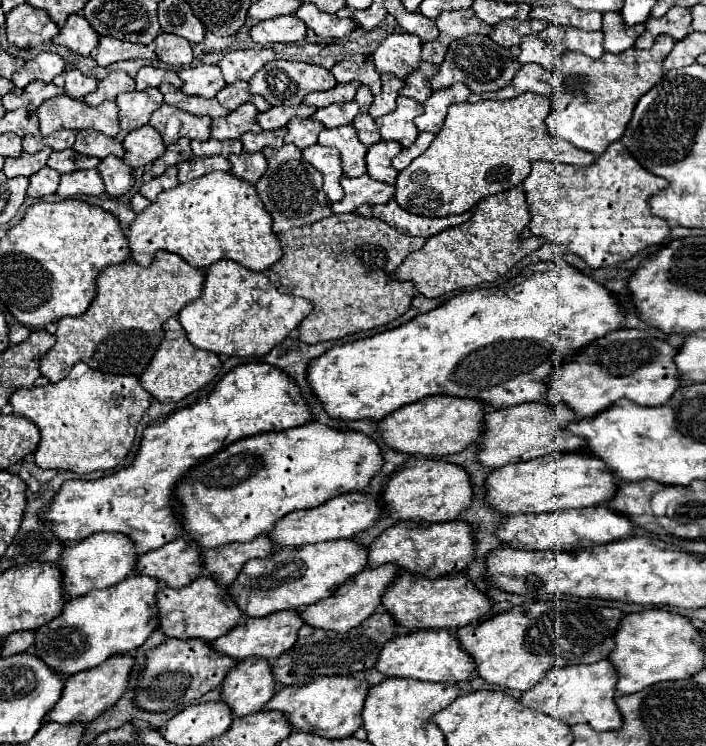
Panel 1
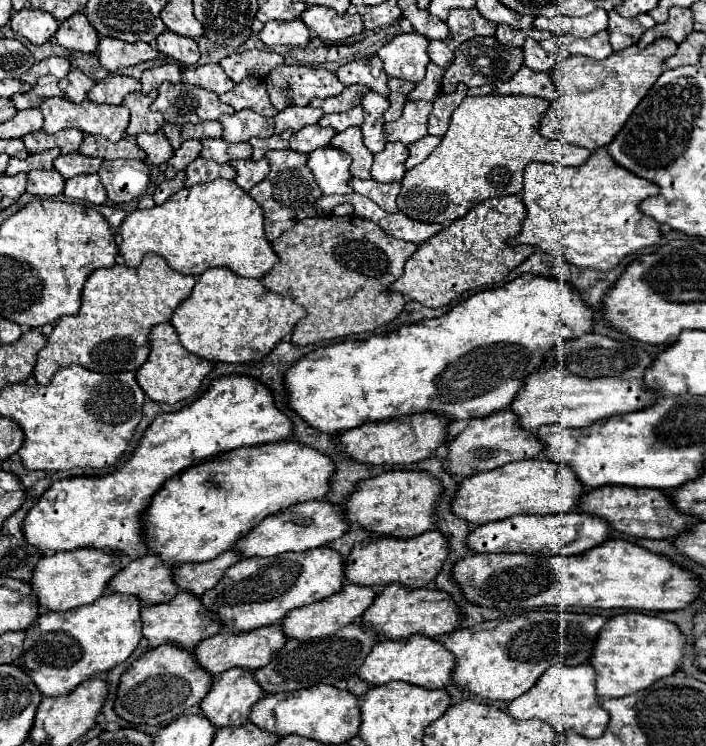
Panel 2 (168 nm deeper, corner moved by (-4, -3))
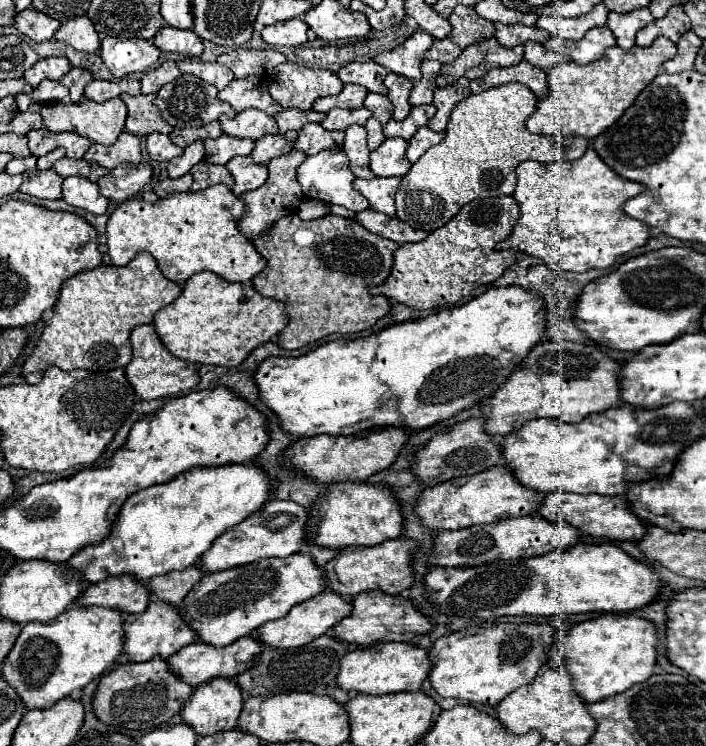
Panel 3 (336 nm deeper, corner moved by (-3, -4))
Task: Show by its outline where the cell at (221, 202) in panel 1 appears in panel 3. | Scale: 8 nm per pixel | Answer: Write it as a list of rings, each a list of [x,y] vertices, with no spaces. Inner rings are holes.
[[[214,184],[210,188],[204,188],[200,192],[178,192],[170,194],[168,198],[156,200],[154,204],[142,200],[142,198],[132,198],[122,202],[108,218],[106,224],[106,254],[110,256],[110,262],[114,266],[124,266],[128,264],[138,252],[146,250],[154,256],[158,268],[168,280],[174,282],[184,282],[192,274],[210,270],[218,274],[220,278],[226,278],[228,282],[250,282],[256,274],[260,274],[266,268],[266,260],[256,252],[252,242],[244,236],[240,236],[238,230],[238,220],[244,214],[244,202],[234,196],[224,184]]]

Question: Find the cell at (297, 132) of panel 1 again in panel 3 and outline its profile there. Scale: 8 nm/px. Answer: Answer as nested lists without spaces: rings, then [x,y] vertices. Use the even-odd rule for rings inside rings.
[[[308,124],[298,132],[294,148],[304,154],[316,154],[326,148],[342,146],[344,132],[328,132],[320,124]]]

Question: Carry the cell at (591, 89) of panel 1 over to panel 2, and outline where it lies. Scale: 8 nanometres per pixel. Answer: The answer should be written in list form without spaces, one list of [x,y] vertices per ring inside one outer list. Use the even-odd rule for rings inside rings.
[[[657,39],[645,49],[633,45],[611,53],[603,61],[589,59],[585,55],[571,55],[557,63],[553,69],[553,83],[559,91],[559,99],[553,101],[549,113],[543,115],[539,133],[547,139],[563,139],[589,151],[609,145],[609,141],[617,135],[617,129],[625,125],[629,113],[637,107],[637,101],[645,97],[645,93],[665,71],[665,59],[675,55],[675,51],[675,41]]]

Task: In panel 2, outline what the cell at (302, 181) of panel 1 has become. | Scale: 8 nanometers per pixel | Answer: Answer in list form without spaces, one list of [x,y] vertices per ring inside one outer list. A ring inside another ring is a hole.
[[[291,149],[281,151],[269,151],[267,159],[271,163],[271,173],[265,181],[257,183],[249,195],[263,207],[265,213],[265,235],[269,241],[277,239],[281,233],[293,229],[299,221],[307,217],[319,217],[319,211],[315,207],[317,199],[323,195],[319,185],[315,183],[313,173],[307,169],[307,155],[295,153]]]

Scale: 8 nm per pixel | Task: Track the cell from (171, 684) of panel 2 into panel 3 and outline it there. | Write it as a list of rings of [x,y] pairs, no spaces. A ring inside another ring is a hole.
[[[152,658],[144,664],[120,664],[118,668],[104,674],[92,698],[94,714],[100,722],[120,726],[128,730],[150,730],[168,722],[180,712],[184,702],[190,698],[192,686],[182,682],[166,668],[166,660]]]

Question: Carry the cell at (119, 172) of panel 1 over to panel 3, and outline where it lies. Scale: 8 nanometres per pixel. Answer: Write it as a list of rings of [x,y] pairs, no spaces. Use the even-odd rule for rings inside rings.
[[[140,164],[140,166],[116,166],[110,170],[104,178],[98,180],[100,192],[112,200],[112,202],[124,202],[138,192],[144,190],[144,186],[152,178],[152,166],[150,164]]]

